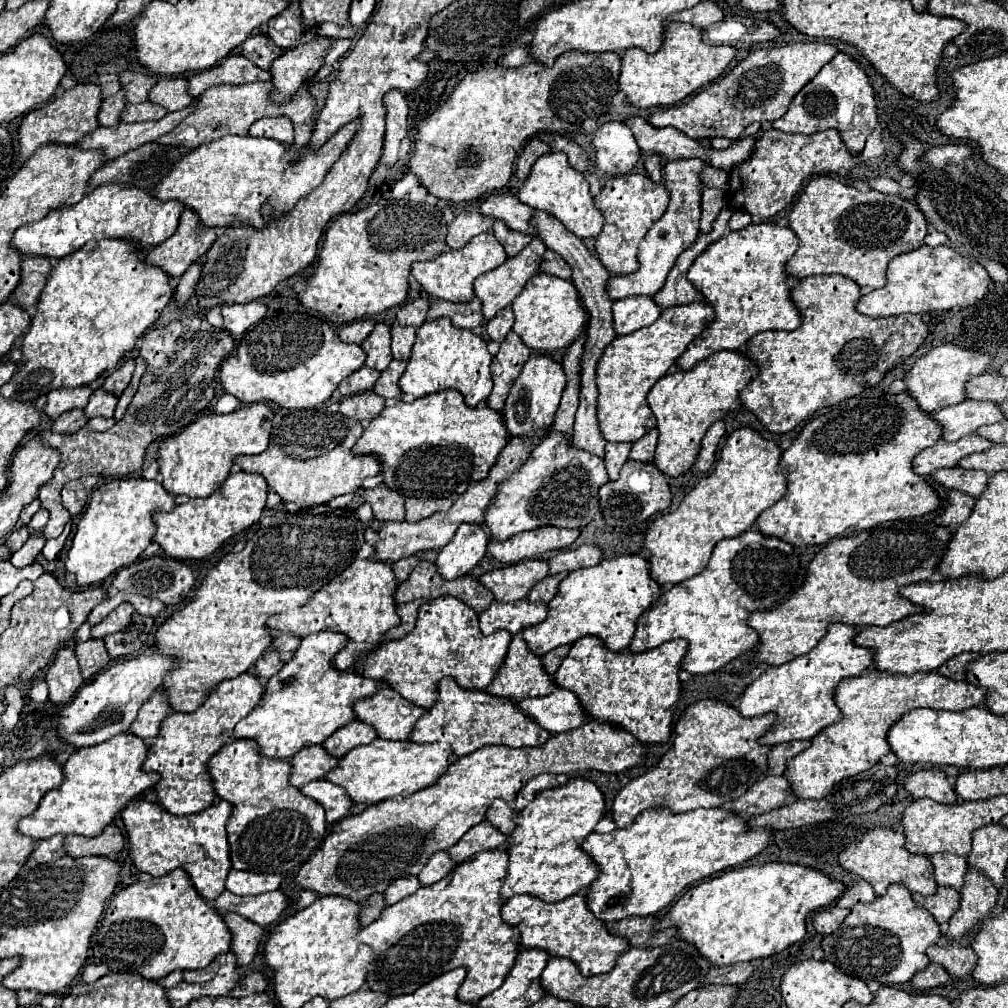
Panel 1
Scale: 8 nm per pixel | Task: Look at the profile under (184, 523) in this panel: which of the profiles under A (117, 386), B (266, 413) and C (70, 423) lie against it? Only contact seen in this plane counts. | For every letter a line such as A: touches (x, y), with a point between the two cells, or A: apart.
A: apart
B: touches (214, 491)
C: apart

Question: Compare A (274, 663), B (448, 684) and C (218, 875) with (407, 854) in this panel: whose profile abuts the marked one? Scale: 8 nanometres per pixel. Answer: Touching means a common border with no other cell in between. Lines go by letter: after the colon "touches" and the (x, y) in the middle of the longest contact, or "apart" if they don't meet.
A: apart
B: touches (505, 745)
C: apart

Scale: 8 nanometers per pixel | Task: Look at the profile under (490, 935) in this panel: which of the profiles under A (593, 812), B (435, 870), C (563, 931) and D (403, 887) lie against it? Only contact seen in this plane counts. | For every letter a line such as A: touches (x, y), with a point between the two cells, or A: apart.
A: touches (505, 875)
B: touches (440, 879)
C: touches (512, 924)
D: touches (405, 898)

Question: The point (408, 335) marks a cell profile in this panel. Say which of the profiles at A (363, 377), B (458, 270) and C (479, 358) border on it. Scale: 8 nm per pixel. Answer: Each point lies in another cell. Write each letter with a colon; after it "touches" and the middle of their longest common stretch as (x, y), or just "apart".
A: apart
B: apart
C: touches (413, 345)

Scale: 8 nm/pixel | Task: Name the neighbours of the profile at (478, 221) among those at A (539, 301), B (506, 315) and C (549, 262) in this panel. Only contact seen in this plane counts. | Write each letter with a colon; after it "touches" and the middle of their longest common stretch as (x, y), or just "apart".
A: apart
B: apart
C: apart

